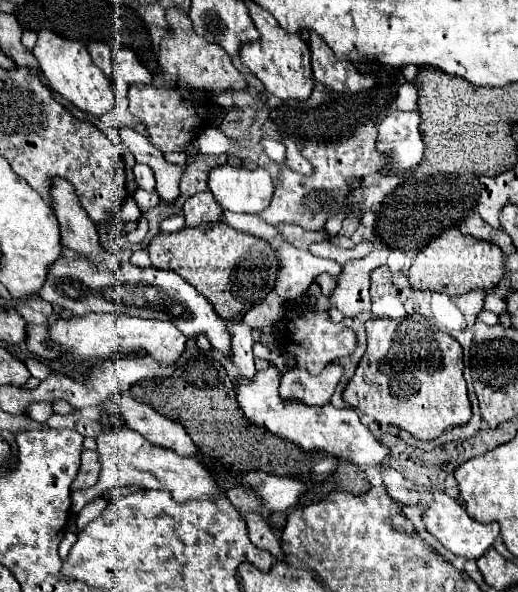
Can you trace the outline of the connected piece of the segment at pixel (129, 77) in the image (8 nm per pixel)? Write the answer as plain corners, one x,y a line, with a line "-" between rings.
115,49
113,51
115,75
125,79
127,83
153,83
153,73
145,69
145,65
137,59
137,55
129,49

